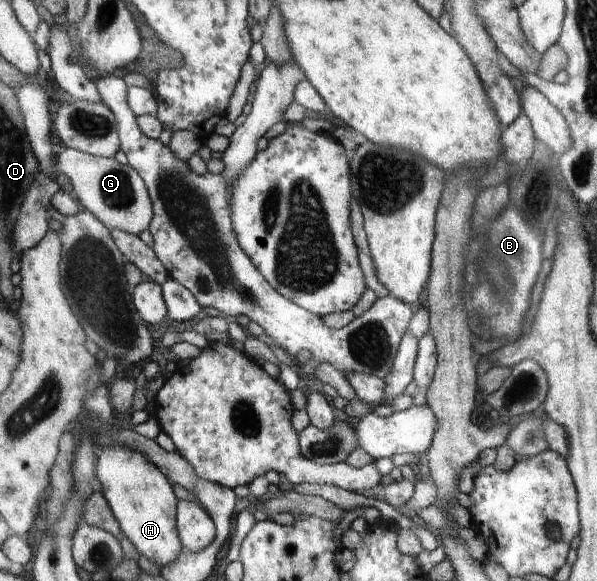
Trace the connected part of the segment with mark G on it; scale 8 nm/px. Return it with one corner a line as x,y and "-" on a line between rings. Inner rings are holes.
62,146
58,153
58,172
65,173
71,179
79,202
111,232
112,229
120,229
139,235
140,231
146,230
152,220
151,200
143,178
128,164
122,165
115,158
104,158
89,155
87,152
75,148

